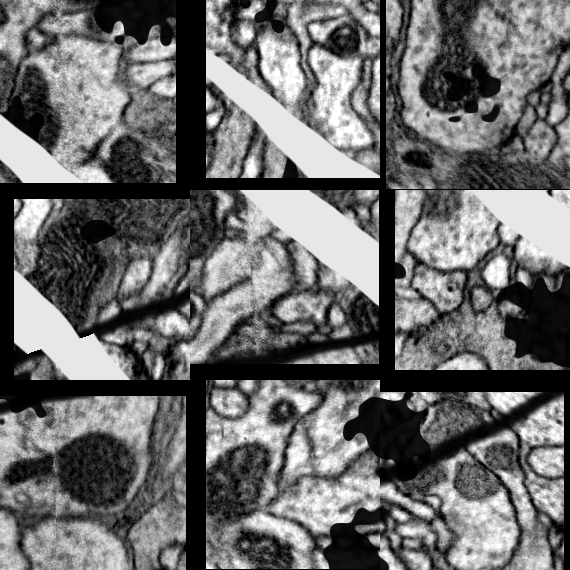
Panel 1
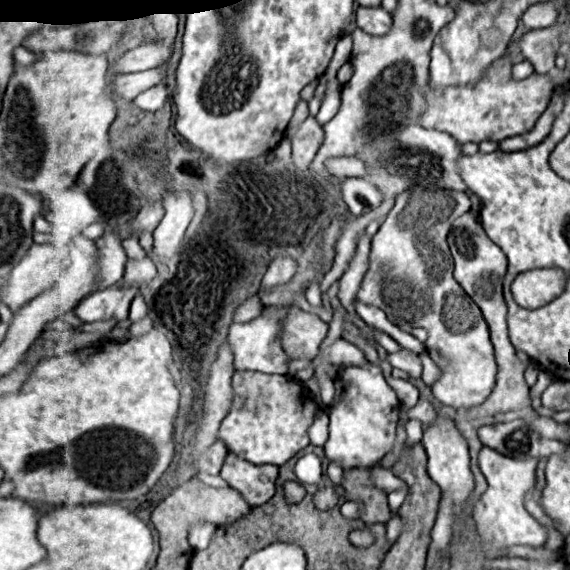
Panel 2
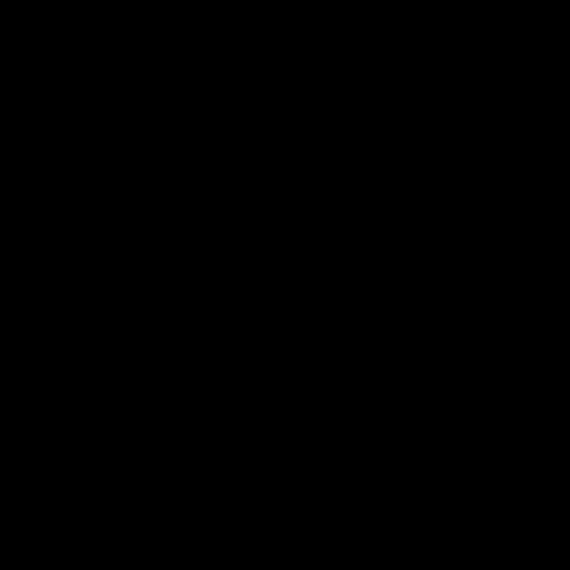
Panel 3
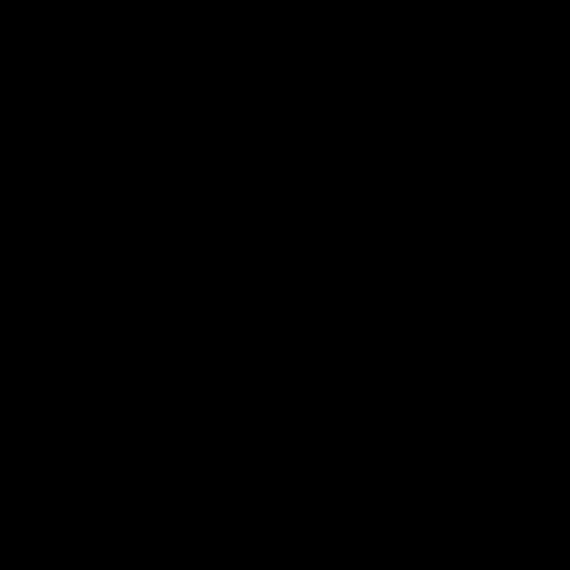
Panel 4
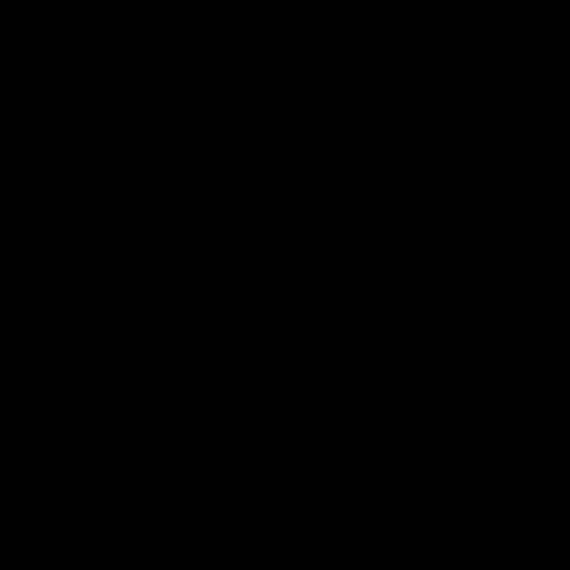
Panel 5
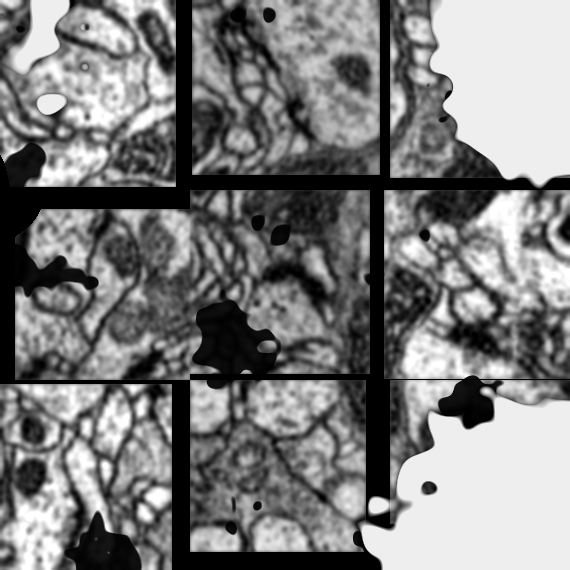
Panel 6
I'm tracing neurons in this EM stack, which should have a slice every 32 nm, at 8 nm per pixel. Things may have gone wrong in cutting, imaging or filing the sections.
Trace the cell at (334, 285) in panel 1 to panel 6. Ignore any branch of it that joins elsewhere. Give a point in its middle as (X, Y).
(451, 274)

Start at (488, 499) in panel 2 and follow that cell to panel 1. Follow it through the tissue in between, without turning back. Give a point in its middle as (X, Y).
(334, 78)

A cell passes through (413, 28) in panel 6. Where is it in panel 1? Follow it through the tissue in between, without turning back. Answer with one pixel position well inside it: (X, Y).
(157, 49)

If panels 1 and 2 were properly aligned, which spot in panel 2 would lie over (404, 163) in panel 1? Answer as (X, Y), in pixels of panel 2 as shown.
(178, 173)

